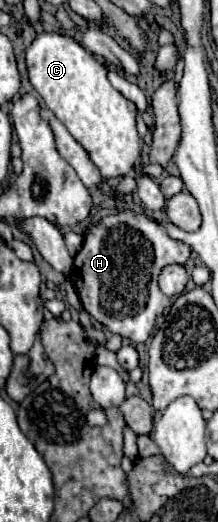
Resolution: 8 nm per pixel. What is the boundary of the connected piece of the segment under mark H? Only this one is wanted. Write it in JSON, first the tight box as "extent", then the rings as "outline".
{"extent":[70,211,190,343],"outline":[[[120,211],[114,215],[106,215],[102,221],[90,227],[90,231],[84,235],[84,245],[74,257],[70,279],[80,295],[82,307],[98,321],[102,323],[110,333],[118,333],[124,339],[132,343],[146,343],[152,335],[156,317],[170,305],[170,299],[160,291],[156,279],[162,267],[180,263],[184,265],[190,257],[190,247],[174,241],[166,235],[166,231],[152,221],[146,213],[134,213],[134,211]]]}

